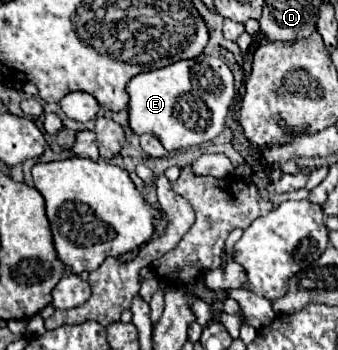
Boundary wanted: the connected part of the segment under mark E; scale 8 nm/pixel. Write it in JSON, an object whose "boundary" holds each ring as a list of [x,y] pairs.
{"boundary":[[[201,54],[195,60],[181,60],[159,70],[137,74],[129,82],[129,126],[137,134],[153,134],[167,150],[201,146],[217,138],[225,128],[231,102],[235,100],[233,74],[219,58]]]}

